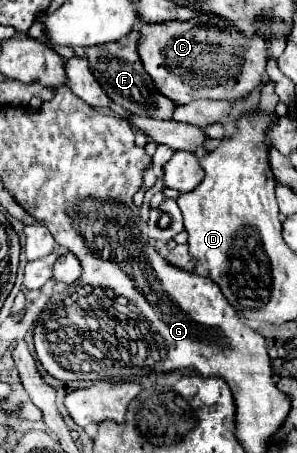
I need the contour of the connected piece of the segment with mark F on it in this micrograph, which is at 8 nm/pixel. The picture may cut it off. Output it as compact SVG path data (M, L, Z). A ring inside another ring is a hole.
M133 29L125 39L85 49L89 69L95 75L101 89L109 95L109 99L113 103L121 105L123 109L127 109L135 115L149 115L149 117L155 117L155 119L169 119L173 115L175 103L169 101L165 95L145 87L145 77L149 77L149 75L145 73L145 69L141 65L141 59L137 55L137 39L139 39L139 31Z

